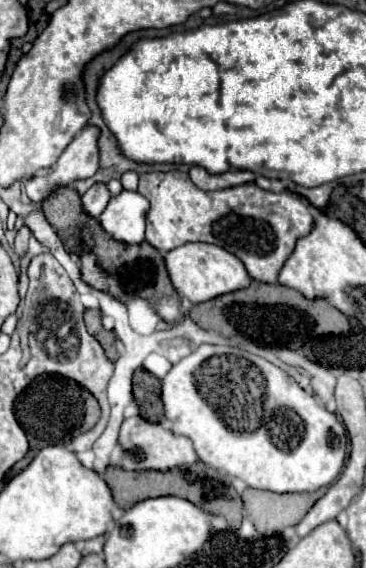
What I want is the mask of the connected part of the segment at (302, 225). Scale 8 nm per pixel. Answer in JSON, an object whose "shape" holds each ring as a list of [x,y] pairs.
{"shape":[[[149,172],[141,174],[139,178],[139,192],[147,196],[151,202],[151,208],[147,212],[147,232],[145,240],[155,246],[159,252],[169,252],[181,244],[187,242],[209,242],[225,248],[227,252],[235,254],[247,268],[249,276],[259,282],[275,284],[279,270],[287,256],[293,252],[297,238],[309,234],[311,224],[313,224],[313,208],[299,198],[297,194],[291,192],[269,192],[259,188],[257,184],[243,184],[243,186],[233,186],[217,192],[203,192],[199,190],[191,178],[183,172]]]}

